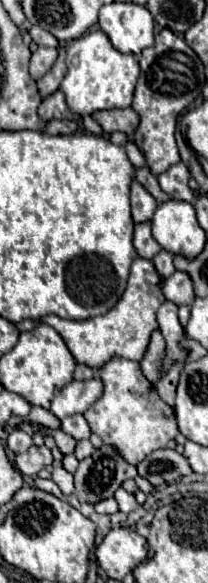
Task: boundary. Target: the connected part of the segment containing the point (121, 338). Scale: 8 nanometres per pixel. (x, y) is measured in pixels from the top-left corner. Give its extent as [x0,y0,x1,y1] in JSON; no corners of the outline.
[40,257,166,367]

